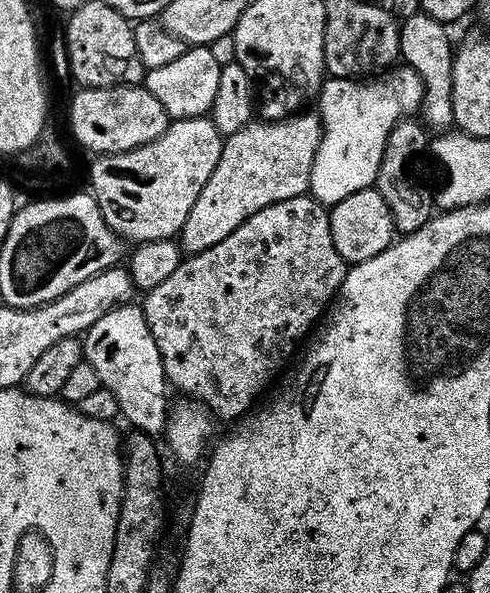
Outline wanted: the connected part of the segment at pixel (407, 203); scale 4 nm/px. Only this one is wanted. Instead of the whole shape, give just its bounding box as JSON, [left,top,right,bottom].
[376,119,435,234]

